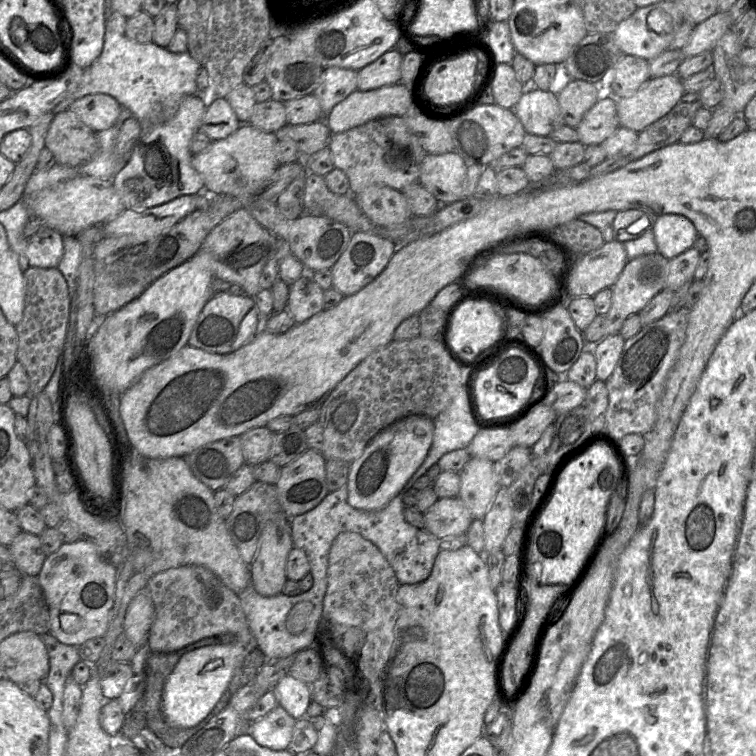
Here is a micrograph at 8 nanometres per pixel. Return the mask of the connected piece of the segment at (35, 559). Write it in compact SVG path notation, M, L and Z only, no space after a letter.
M21 531L9 549L15 567L21 574L38 576L47 557L40 536Z

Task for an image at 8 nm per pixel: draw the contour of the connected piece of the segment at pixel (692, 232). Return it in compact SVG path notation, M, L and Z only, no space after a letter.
M678 214L656 217L653 232L658 252L667 259L676 258L693 247L698 237L692 221Z

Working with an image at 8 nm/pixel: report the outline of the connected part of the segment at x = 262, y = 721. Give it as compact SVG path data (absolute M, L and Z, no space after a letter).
M280 705L252 723L251 735L271 750L289 750L296 720Z

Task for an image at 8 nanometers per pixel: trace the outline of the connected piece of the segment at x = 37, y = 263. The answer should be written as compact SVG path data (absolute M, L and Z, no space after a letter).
M42 227L29 240L26 255L30 267L55 268L64 254L64 236Z

